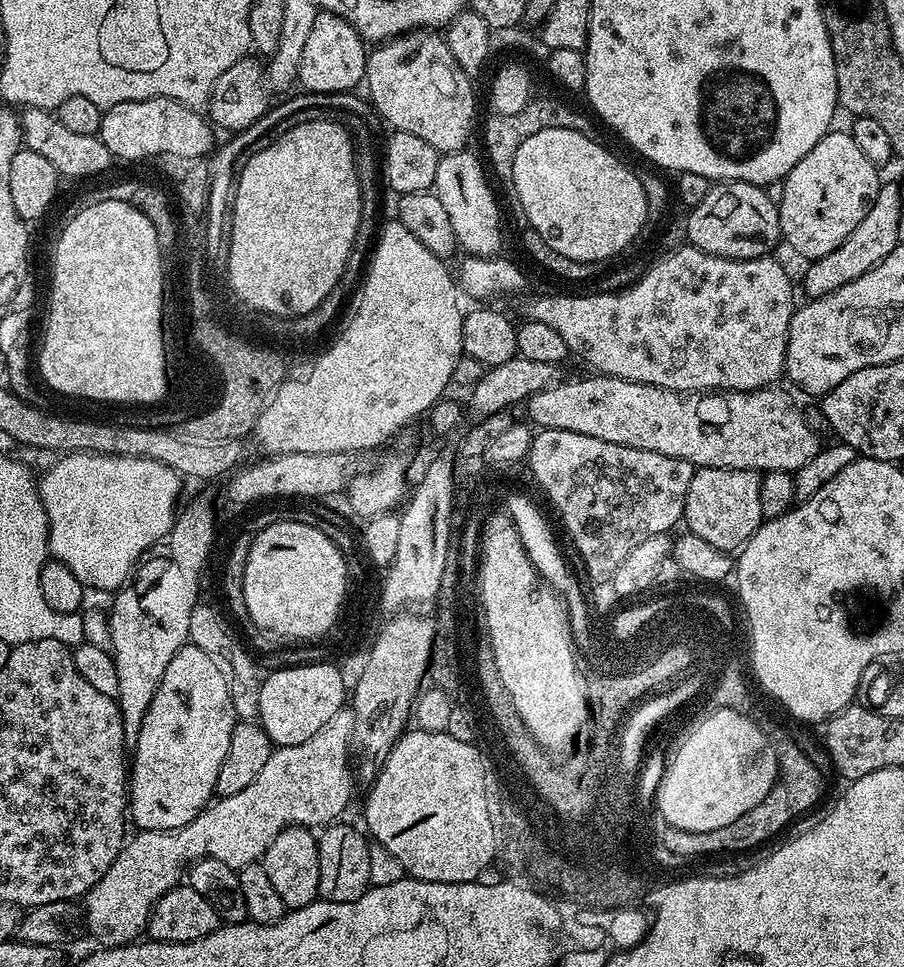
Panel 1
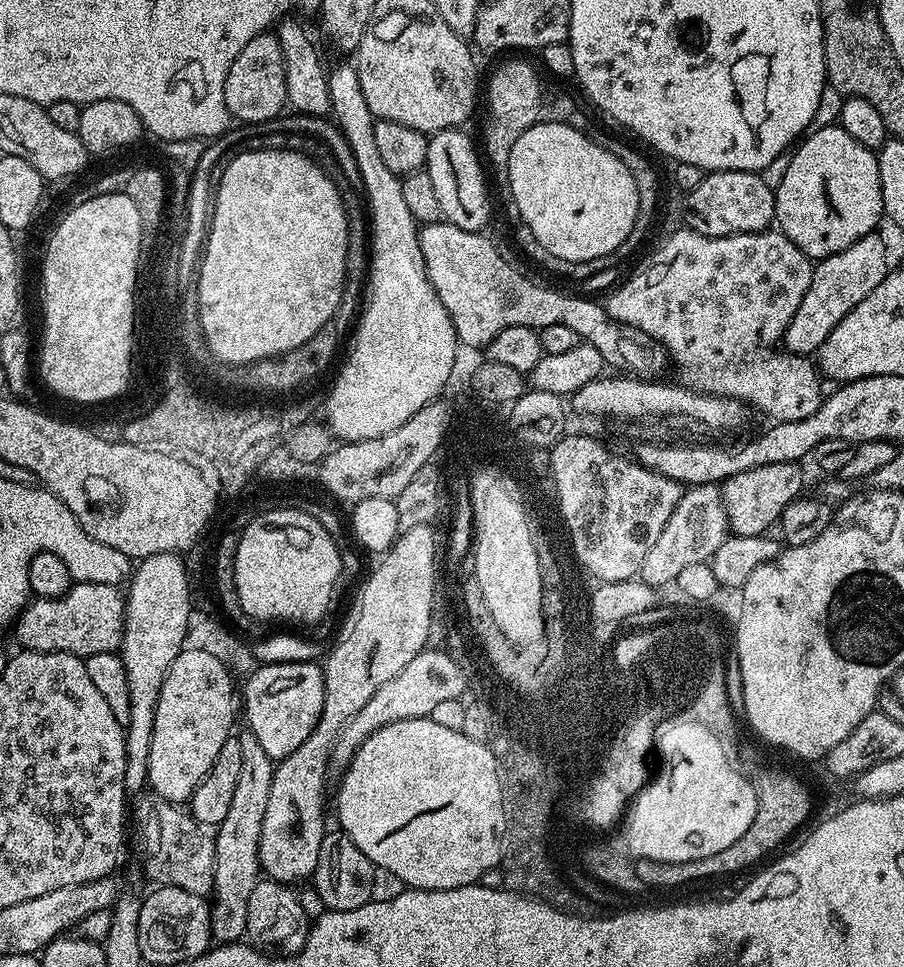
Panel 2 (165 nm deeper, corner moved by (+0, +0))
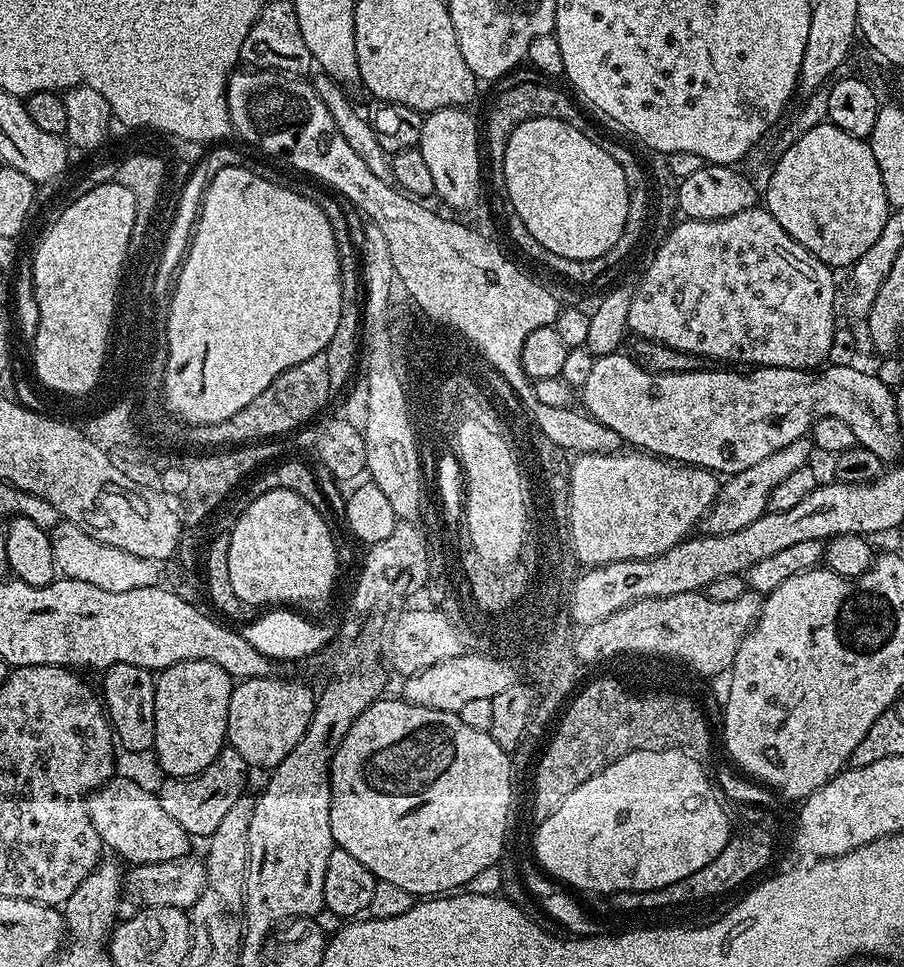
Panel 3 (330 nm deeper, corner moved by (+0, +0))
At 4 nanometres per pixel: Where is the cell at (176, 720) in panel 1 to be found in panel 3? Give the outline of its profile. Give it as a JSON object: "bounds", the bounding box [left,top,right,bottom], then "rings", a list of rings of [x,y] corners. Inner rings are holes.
{"bounds":[154,660,234,778],"rings":[[[187,660],[156,676],[154,753],[168,778],[196,776],[218,758],[228,739],[228,715],[234,678],[214,662]]]}

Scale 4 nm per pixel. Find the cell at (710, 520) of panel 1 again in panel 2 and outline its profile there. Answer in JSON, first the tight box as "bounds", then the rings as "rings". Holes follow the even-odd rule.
{"bounds":[720,461,805,536],"rings":[[[790,461],[774,462],[773,465],[744,470],[723,482],[720,497],[726,510],[729,529],[737,536],[765,535],[771,529],[768,527],[771,524],[773,527],[779,521],[786,506],[805,491],[804,472],[800,467],[799,463]]]}

